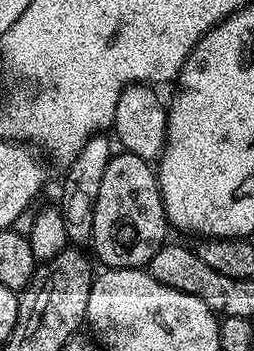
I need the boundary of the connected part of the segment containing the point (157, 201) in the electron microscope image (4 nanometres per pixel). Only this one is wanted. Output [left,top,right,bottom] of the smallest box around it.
[92,150,166,269]

